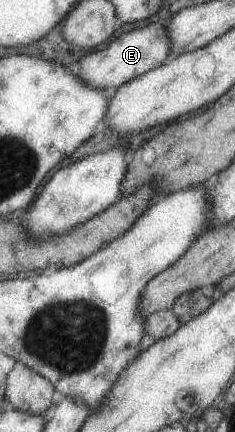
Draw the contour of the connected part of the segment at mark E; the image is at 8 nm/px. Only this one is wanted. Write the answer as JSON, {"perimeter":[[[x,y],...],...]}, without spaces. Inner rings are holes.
{"perimeter":[[[149,26],[125,33],[100,51],[92,50],[81,56],[78,62],[81,66],[77,77],[93,88],[114,92],[125,83],[143,76],[151,69],[159,67],[165,58],[171,54],[172,42],[166,33],[166,26]],[[157,30],[157,35],[155,35]]]}

